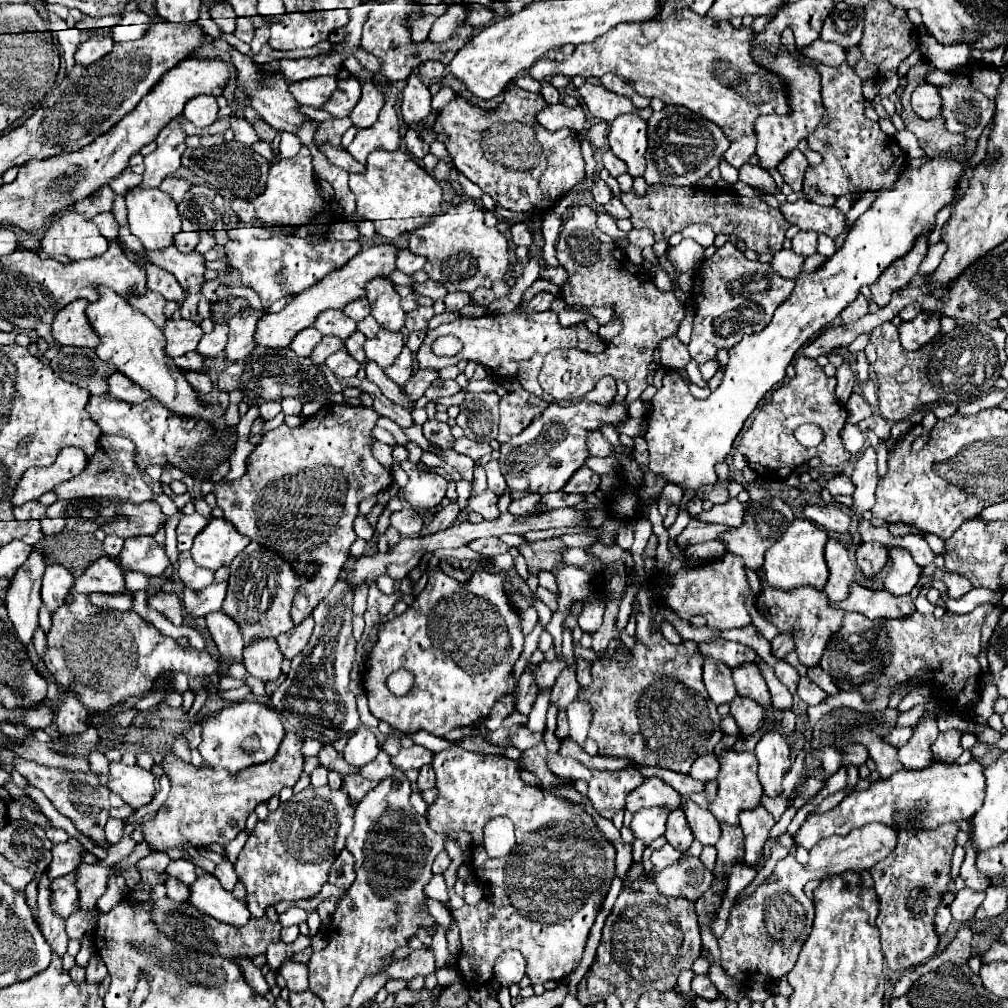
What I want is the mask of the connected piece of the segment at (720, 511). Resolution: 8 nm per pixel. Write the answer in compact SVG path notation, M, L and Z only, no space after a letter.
M730 499L724 505L714 505L710 511L704 511L698 519L706 523L722 523L722 525L742 525L744 523L744 509L748 509L748 503L740 503L738 499Z

